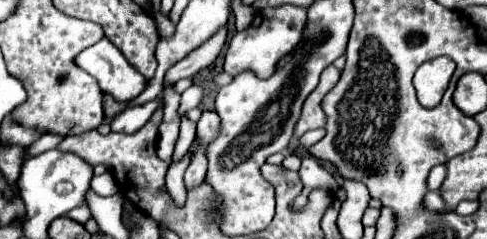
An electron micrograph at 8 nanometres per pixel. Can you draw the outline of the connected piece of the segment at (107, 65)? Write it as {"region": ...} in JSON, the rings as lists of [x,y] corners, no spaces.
{"region":[[[107,39],[87,47],[75,57],[75,65],[93,75],[99,87],[111,93],[117,101],[135,99],[147,85],[143,75],[135,71],[127,59]]]}

